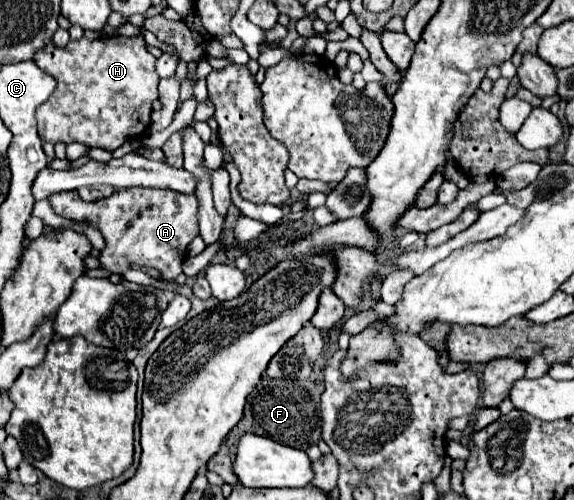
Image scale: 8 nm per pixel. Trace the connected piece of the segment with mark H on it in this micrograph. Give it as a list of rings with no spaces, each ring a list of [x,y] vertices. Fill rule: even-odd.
[[[143,34],[139,36],[113,36],[113,38],[99,38],[99,40],[87,40],[81,38],[77,42],[69,42],[67,48],[57,48],[53,44],[47,44],[39,54],[35,54],[35,64],[45,70],[47,74],[55,76],[57,88],[51,98],[39,106],[37,110],[37,122],[39,122],[39,136],[43,140],[55,142],[83,142],[91,148],[105,148],[115,150],[125,140],[131,140],[135,136],[145,136],[149,130],[149,116],[151,116],[151,104],[157,100],[157,84],[159,76],[155,72],[155,56],[147,50],[147,42]]]

